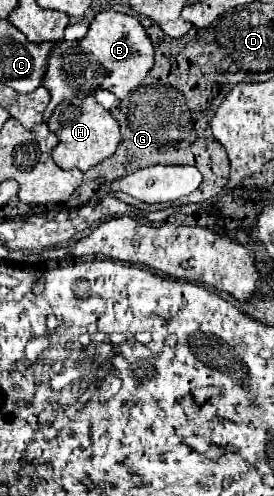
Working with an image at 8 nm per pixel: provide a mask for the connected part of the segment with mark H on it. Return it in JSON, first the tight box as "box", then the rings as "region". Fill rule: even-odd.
{"box":[48,98,122,172],"region":[[[72,98],[68,102],[60,102],[60,108],[54,110],[54,114],[48,120],[48,126],[52,132],[60,136],[58,146],[52,150],[52,158],[62,170],[72,168],[78,168],[82,172],[90,170],[104,158],[112,156],[122,138],[118,120],[106,108],[102,108],[94,98],[82,98],[82,100]]]}

